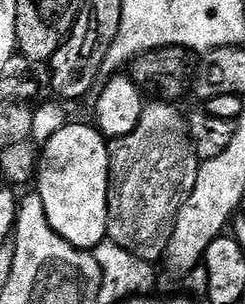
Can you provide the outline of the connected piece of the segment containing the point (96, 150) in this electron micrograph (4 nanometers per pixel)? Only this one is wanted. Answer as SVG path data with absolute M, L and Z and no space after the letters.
M68 122L59 132L53 134L50 140L43 144L39 159L37 173L35 176L35 184L38 184L37 193L39 198L42 201L42 207L45 208L46 219L49 220L49 224L58 232L61 237L73 244L74 247L77 247L79 250L90 250L94 251L96 247L103 241L105 242L108 232L108 148L109 142L108 139L103 137L103 134L98 131L98 129L91 125L87 124L74 124L74 122Z

